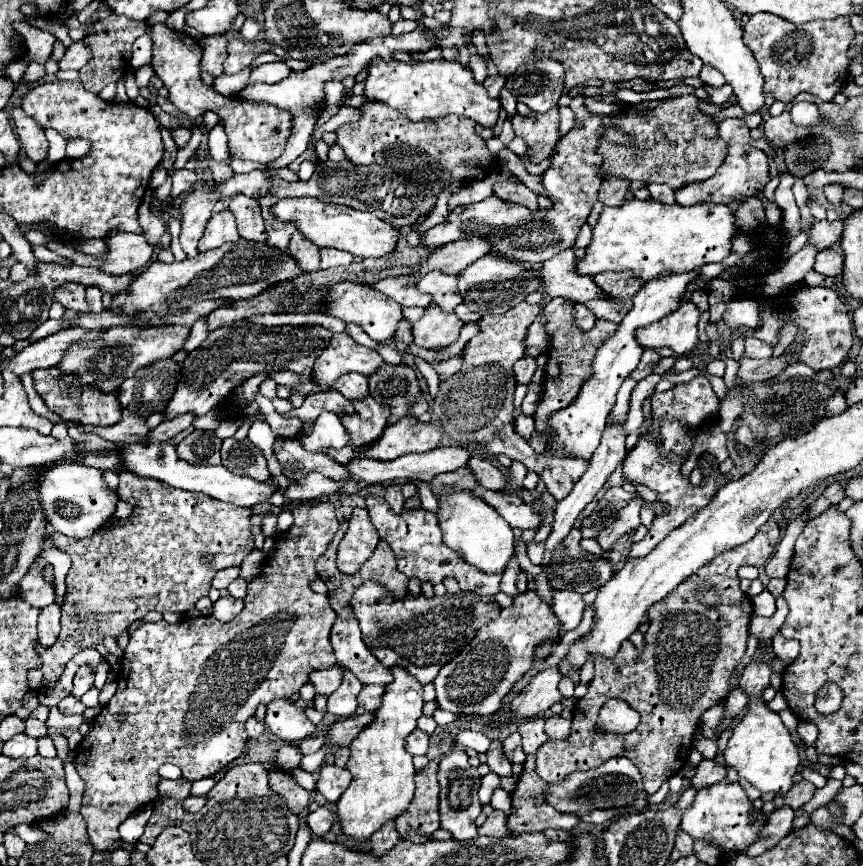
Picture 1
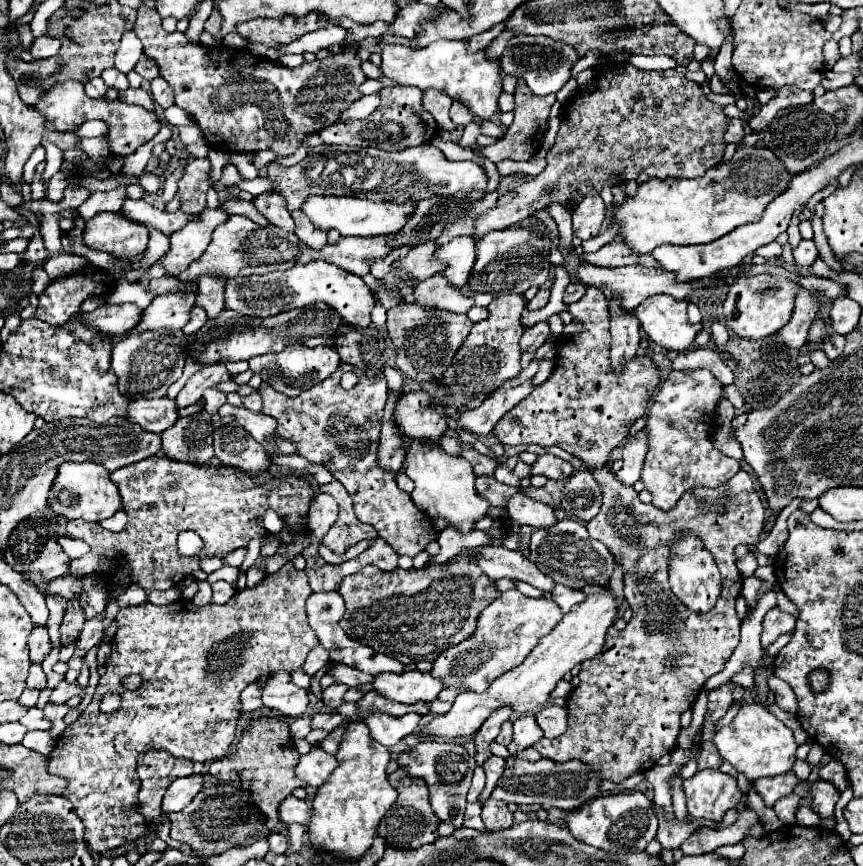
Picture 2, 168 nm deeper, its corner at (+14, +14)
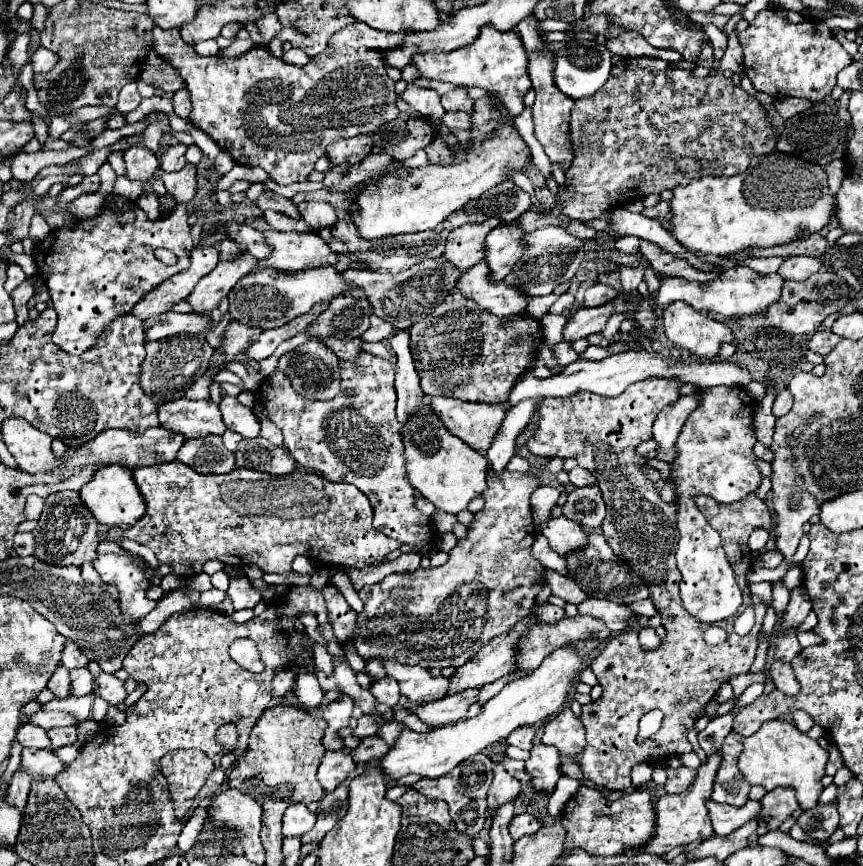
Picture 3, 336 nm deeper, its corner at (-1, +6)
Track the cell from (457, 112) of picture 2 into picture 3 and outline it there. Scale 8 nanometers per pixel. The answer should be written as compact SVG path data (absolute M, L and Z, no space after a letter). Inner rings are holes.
M446 112L442 122L452 130L468 130L472 126L472 120L466 112Z

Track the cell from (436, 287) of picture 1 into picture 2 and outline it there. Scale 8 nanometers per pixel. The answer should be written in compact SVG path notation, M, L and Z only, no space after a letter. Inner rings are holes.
M457 236L445 246L437 248L435 256L447 264L445 276L447 280L457 288L463 288L469 280L473 258L475 258L475 244L477 240L473 236Z

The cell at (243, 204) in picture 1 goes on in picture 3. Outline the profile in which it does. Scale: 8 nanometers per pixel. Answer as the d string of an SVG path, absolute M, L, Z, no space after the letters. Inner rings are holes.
M266 210L264 212L264 220L268 222L268 226L272 230L296 230L296 232L308 232L308 226L304 226L304 220L298 218L284 218L284 214L274 212L274 210Z

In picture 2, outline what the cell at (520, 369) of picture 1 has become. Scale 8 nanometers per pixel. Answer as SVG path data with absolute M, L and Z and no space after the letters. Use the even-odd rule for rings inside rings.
M537 322L533 328L527 328L521 336L521 350L523 352L535 352L537 348L541 348L551 336L549 324L547 322Z

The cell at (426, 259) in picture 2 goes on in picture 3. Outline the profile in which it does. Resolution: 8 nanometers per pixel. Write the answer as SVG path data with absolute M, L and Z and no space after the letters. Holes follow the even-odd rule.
M486 218L480 224L464 224L448 234L444 258L450 266L458 270L468 270L484 258L484 238L486 234L500 224L500 218Z

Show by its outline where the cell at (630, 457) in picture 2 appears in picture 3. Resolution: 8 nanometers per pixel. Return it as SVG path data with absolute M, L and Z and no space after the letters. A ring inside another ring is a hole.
M694 392L690 396L680 396L672 406L666 406L658 414L658 418L654 422L654 440L656 440L660 452L666 452L674 446L674 442L680 434L680 428L684 426L686 416L698 406L696 394L698 392Z

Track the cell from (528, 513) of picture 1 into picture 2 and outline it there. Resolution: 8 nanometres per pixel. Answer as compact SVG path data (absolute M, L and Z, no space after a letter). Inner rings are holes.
M521 490L509 498L507 514L513 522L521 526L531 526L533 530L551 528L557 524L557 516L551 506L525 496Z

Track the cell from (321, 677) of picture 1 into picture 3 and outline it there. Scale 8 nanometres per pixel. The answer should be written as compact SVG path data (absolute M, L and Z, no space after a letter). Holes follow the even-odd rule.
M388 676L374 680L370 686L370 692L374 694L374 698L380 704L388 704L388 706L396 706L398 698L400 698L400 688L396 686L396 680L388 678Z

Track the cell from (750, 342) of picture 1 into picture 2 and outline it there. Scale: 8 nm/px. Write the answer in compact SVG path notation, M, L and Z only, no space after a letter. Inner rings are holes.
M759 274L753 278L739 278L729 288L727 300L723 304L727 328L733 330L735 334L739 334L743 338L751 338L751 340L759 340L759 338L775 334L789 322L799 288L801 288L801 284L787 276Z

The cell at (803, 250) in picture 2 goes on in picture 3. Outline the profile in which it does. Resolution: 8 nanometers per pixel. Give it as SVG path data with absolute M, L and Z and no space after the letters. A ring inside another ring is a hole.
M792 256L792 258L786 258L784 264L780 266L778 274L786 280L806 280L810 278L812 274L824 270L824 262L820 262L818 258L810 258L810 256Z

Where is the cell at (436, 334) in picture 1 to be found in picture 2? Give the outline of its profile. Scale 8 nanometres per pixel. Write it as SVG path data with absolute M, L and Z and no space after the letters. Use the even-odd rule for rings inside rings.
M441 272L417 284L415 302L425 308L439 308L439 310L451 310L463 314L473 306L473 298L465 296L459 288L449 286L447 278Z

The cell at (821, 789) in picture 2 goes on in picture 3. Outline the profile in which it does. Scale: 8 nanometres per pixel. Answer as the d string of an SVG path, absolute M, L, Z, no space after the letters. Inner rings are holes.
M818 804L810 810L804 810L804 814L798 818L798 826L814 840L822 842L830 838L838 828L838 806L832 804Z

